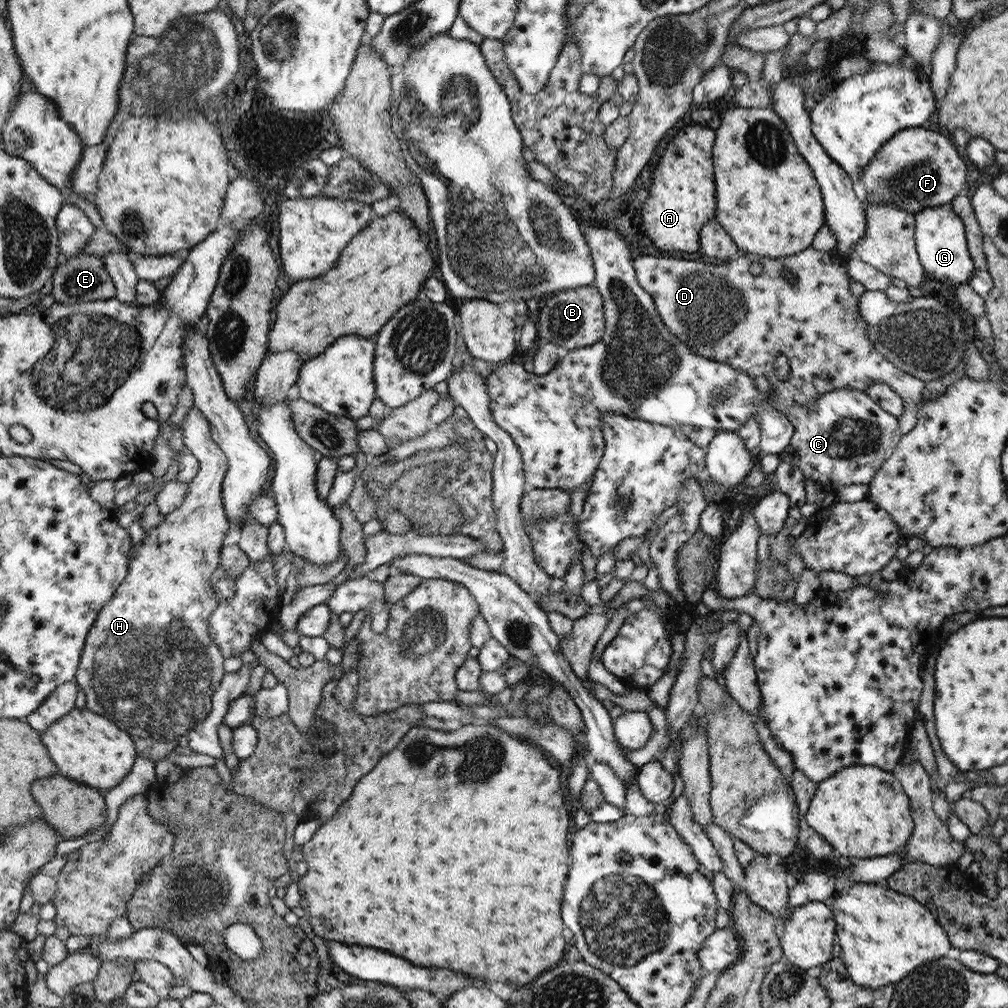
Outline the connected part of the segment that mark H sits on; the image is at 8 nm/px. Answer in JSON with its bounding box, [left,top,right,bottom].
[75,405,230,746]

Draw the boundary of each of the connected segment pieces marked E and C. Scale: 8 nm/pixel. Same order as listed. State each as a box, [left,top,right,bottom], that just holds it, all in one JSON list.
[[52,252,117,304],[783,389,901,489]]

